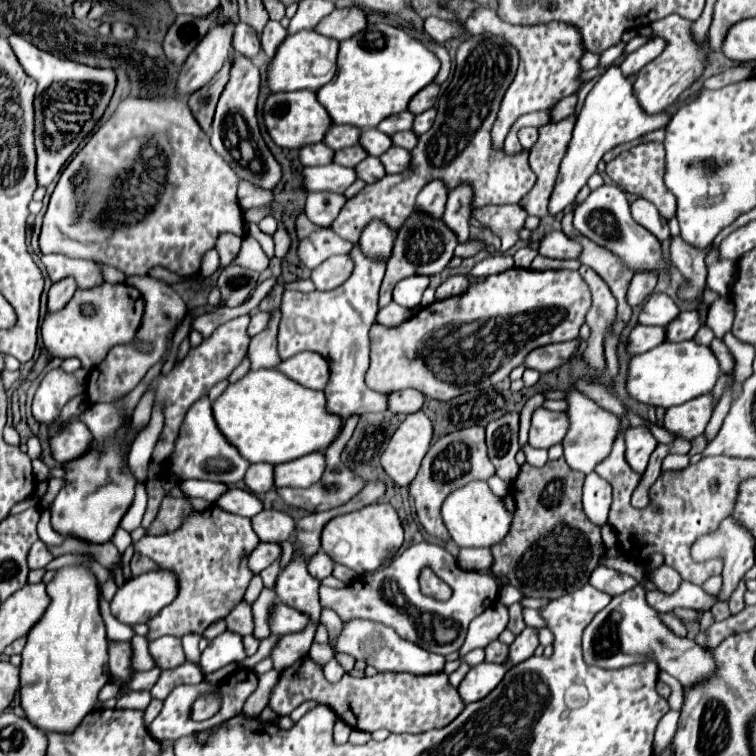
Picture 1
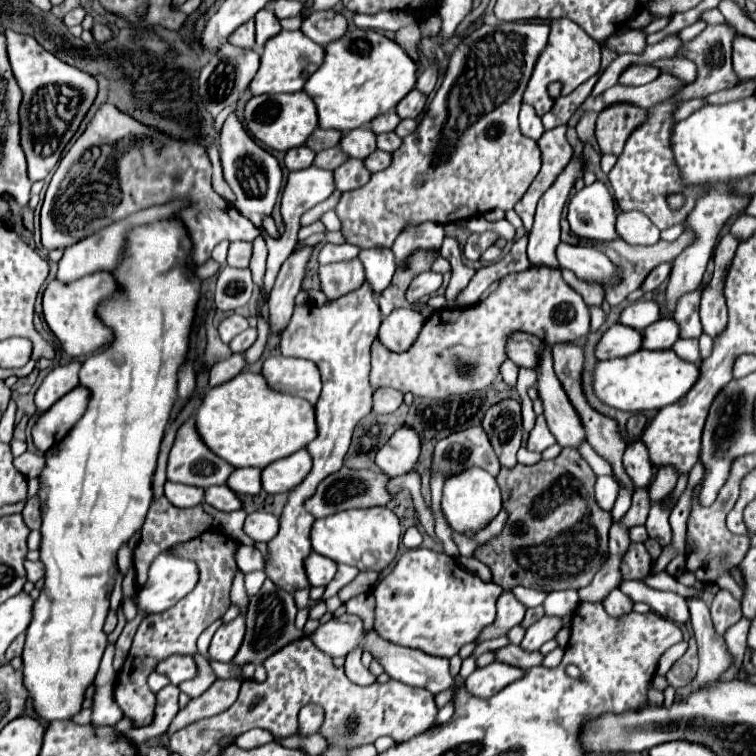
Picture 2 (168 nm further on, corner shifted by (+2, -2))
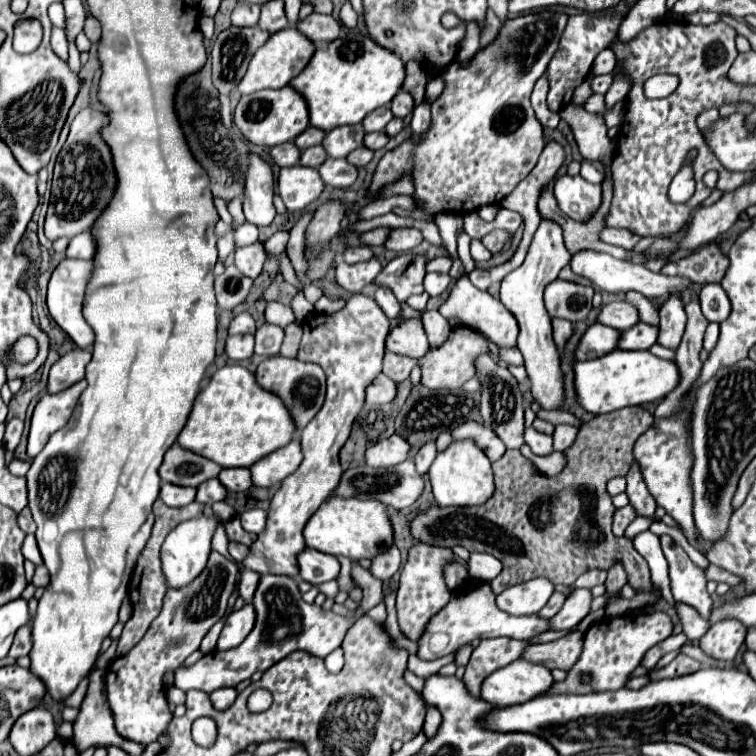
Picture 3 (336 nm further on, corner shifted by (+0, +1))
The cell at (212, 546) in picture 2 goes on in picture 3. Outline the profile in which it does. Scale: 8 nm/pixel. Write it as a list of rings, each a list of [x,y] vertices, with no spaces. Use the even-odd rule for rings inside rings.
[[[212,551],[206,569],[190,585],[168,589],[160,615],[152,621],[142,641],[126,655],[112,663],[116,677],[104,677],[106,697],[116,721],[116,731],[134,743],[148,745],[156,741],[168,727],[172,713],[166,701],[164,675],[182,665],[182,661],[200,647],[200,641],[218,623],[228,607],[228,599],[236,589],[238,565]]]

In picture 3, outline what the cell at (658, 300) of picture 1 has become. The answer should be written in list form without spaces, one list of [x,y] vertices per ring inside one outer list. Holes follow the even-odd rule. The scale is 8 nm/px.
[[[614,301],[614,303],[602,305],[602,309],[596,315],[596,323],[602,323],[616,331],[626,331],[628,327],[638,323],[638,311],[624,301]]]

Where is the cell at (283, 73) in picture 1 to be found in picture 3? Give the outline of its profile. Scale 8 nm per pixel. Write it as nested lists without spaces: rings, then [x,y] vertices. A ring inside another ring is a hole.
[[[284,29],[284,31],[272,33],[270,39],[254,53],[246,75],[238,83],[238,91],[242,95],[250,95],[260,89],[280,89],[288,85],[290,79],[294,79],[308,65],[310,57],[314,55],[314,49],[316,47],[310,43],[310,39],[298,33],[298,29]]]

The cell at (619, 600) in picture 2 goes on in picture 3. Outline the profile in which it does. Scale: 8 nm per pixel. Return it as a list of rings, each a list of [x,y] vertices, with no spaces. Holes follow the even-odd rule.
[[[616,563],[616,565],[612,565],[610,569],[608,569],[608,579],[606,579],[606,587],[608,587],[608,593],[616,593],[616,591],[620,591],[620,587],[624,587],[626,585],[626,571],[624,571],[624,567],[620,565],[620,563]]]

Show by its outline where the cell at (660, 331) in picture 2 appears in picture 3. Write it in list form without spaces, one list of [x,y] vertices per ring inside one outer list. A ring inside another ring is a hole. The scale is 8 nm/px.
[[[636,323],[628,331],[620,333],[618,339],[618,349],[650,349],[658,339],[658,327],[646,325],[646,323]]]

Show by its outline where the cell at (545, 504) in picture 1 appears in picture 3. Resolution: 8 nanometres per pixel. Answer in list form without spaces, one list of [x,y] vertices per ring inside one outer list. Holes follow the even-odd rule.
[[[624,407],[620,411],[612,411],[606,415],[596,415],[592,421],[582,423],[580,433],[576,437],[576,443],[566,451],[568,465],[566,469],[556,475],[556,477],[546,477],[534,471],[534,465],[514,449],[508,449],[502,459],[492,463],[494,469],[494,495],[476,507],[440,507],[440,505],[430,505],[428,509],[420,511],[412,521],[410,521],[410,533],[416,541],[426,543],[426,545],[436,545],[436,547],[456,547],[462,545],[470,553],[490,553],[502,563],[502,573],[490,581],[492,591],[498,595],[504,589],[530,581],[534,577],[548,577],[552,579],[554,585],[574,585],[574,581],[588,569],[608,569],[612,563],[624,563],[628,571],[628,583],[634,587],[636,595],[632,599],[621,598],[610,603],[606,609],[607,617],[616,617],[642,609],[646,605],[654,605],[660,597],[652,591],[652,581],[650,581],[650,569],[646,559],[632,547],[632,541],[626,537],[616,537],[612,533],[612,515],[616,507],[612,505],[612,499],[606,491],[606,483],[612,477],[626,475],[630,465],[634,463],[632,457],[632,447],[636,439],[646,433],[654,425],[654,415],[646,411],[644,407]]]

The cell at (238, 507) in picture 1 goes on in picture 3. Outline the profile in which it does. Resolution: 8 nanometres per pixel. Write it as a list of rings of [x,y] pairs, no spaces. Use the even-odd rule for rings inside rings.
[[[208,479],[204,483],[200,483],[196,487],[196,501],[198,503],[214,503],[214,501],[222,501],[226,497],[226,489],[218,479]]]

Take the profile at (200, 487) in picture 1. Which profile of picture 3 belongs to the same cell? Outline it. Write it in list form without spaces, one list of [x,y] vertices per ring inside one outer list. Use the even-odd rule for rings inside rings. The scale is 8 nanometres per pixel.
[[[162,483],[160,487],[160,499],[168,505],[168,507],[182,507],[192,503],[196,497],[196,489],[194,487],[176,487],[172,483]]]

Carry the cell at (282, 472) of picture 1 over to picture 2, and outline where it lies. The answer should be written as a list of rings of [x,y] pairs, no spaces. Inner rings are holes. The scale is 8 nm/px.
[[[298,450],[284,460],[278,460],[262,470],[262,486],[268,494],[290,492],[296,488],[312,470],[312,458],[306,450]]]

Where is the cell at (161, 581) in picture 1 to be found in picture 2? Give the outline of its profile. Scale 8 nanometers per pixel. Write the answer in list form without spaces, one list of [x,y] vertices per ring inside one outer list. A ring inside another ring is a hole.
[[[162,552],[148,570],[146,584],[134,594],[140,612],[160,614],[176,606],[198,582],[198,568],[186,558],[174,558]]]

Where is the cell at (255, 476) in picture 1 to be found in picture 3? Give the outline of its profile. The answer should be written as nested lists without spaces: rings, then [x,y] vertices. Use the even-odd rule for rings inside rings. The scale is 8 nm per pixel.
[[[222,469],[218,475],[218,481],[234,493],[240,491],[248,491],[252,487],[252,479],[250,479],[250,471],[248,469]]]

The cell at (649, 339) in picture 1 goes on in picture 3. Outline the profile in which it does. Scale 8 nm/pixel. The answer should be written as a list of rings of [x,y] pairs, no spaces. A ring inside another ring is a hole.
[[[594,323],[590,325],[576,351],[574,351],[574,359],[576,361],[586,361],[586,359],[596,359],[608,351],[614,351],[616,349],[616,337],[620,337],[620,331],[612,331],[610,327],[604,327],[600,323]]]

